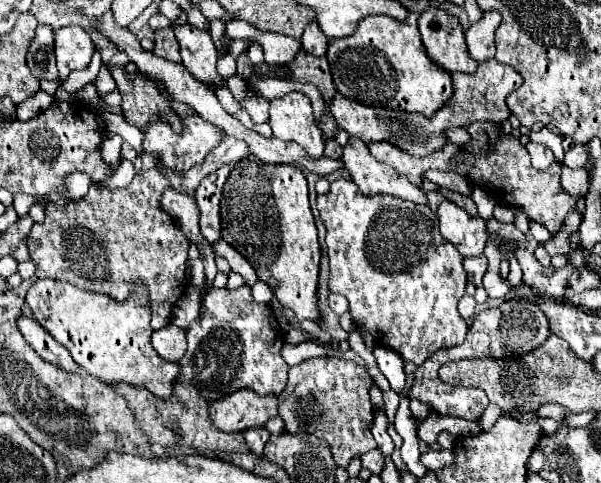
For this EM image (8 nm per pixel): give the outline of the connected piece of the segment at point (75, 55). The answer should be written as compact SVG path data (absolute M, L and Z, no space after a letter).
M78 25L62 27L56 31L54 41L56 41L56 63L60 79L66 79L68 73L76 69L86 69L90 65L96 47L82 27Z

